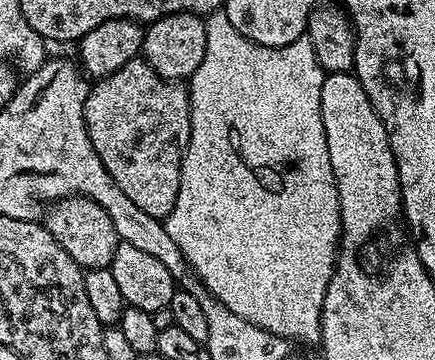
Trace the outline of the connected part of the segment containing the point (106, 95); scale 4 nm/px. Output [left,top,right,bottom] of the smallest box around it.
[85,57,191,220]

